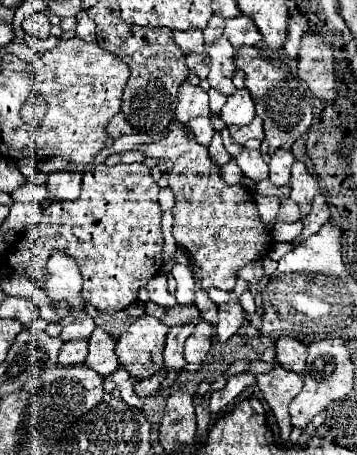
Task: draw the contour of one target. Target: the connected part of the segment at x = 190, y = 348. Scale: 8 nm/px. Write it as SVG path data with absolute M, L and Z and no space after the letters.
M201 319L193 331L193 335L187 337L185 341L185 359L189 363L201 363L211 347L211 337L213 337L213 327L205 319Z

